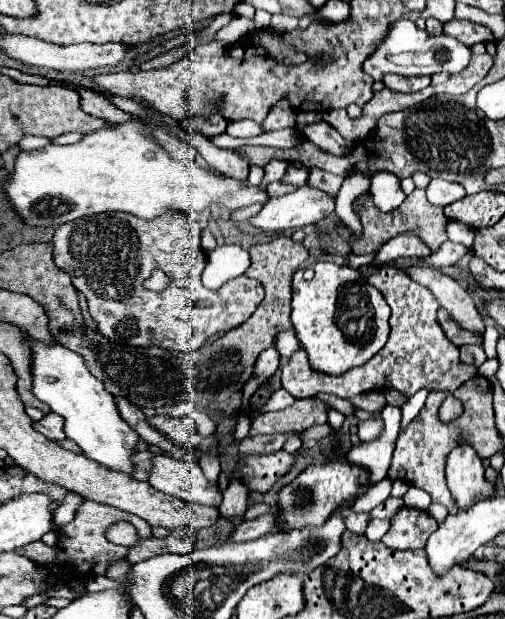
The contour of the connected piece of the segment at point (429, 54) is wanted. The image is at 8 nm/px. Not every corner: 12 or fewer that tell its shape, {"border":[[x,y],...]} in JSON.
{"border":[[392,23],[362,69],[374,81],[458,73],[470,47]]}

